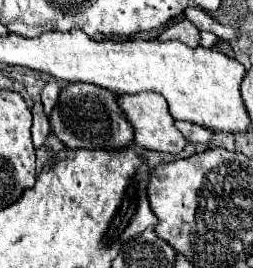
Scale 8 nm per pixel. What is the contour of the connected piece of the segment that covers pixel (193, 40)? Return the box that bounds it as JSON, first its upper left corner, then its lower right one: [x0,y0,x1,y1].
[157,19,201,47]

